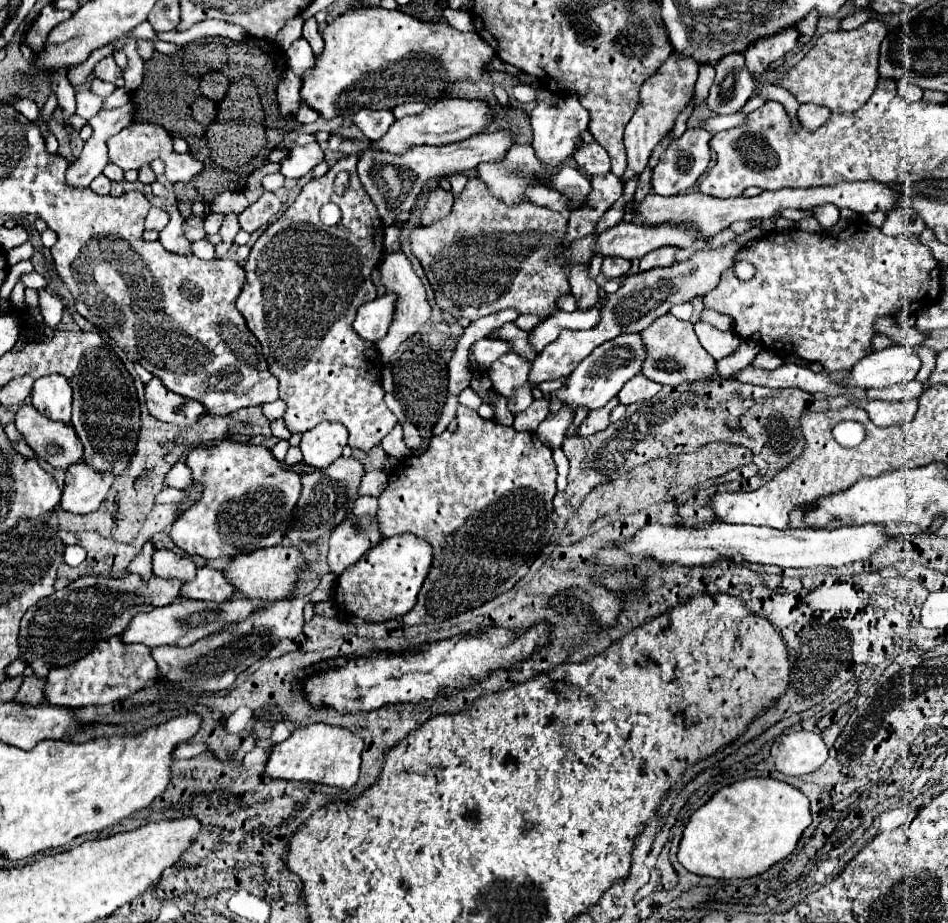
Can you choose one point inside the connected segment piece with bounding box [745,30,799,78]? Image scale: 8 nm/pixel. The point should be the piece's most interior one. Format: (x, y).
(761, 56)

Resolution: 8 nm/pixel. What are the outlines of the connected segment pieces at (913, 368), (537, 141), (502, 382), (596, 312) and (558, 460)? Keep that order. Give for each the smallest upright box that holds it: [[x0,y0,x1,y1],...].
[[843,344,921,390],[531,88,589,170],[487,352,533,414],[555,300,603,330],[553,450,569,478]]

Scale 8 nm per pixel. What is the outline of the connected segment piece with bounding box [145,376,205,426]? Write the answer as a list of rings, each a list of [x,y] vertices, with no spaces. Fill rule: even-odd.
[[[155,376],[145,384],[145,402],[147,410],[157,420],[177,426],[193,426],[199,420],[199,416],[205,414],[199,402],[191,402],[189,398],[173,394]]]

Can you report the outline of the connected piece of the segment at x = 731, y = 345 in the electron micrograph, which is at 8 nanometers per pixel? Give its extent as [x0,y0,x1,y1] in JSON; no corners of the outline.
[695,322,741,358]

